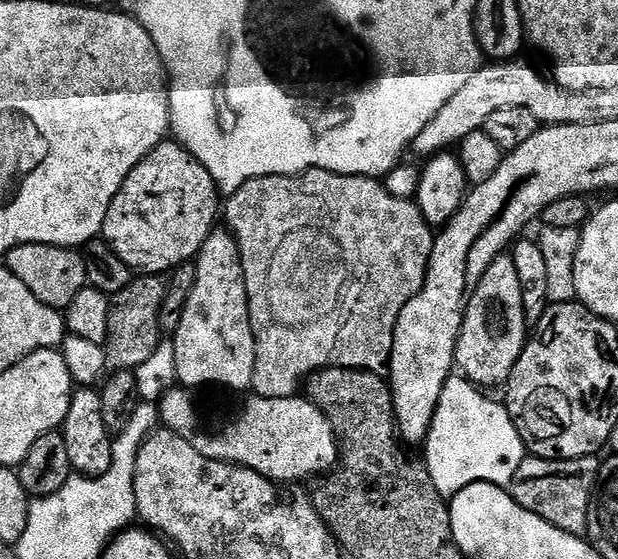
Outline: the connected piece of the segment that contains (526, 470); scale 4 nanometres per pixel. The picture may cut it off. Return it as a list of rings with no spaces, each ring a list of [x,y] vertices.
[[[598,455],[579,459],[528,457],[520,469],[516,469],[516,477],[512,477],[508,490],[528,513],[536,513],[536,517],[548,521],[548,525],[556,525],[556,529],[564,529],[564,533],[582,537],[588,532],[590,506],[601,468],[602,459]]]

